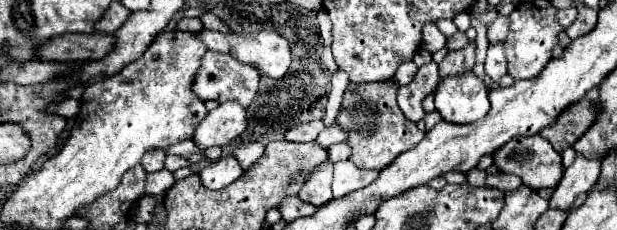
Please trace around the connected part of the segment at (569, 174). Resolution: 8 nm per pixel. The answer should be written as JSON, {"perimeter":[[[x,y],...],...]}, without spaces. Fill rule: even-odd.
{"perimeter":[[[577,155],[575,163],[565,169],[559,187],[559,193],[553,191],[549,197],[549,207],[551,209],[561,209],[561,211],[571,211],[573,201],[579,193],[591,191],[593,183],[597,181],[597,171],[601,171],[601,163],[589,163],[587,159],[581,159]]]}

